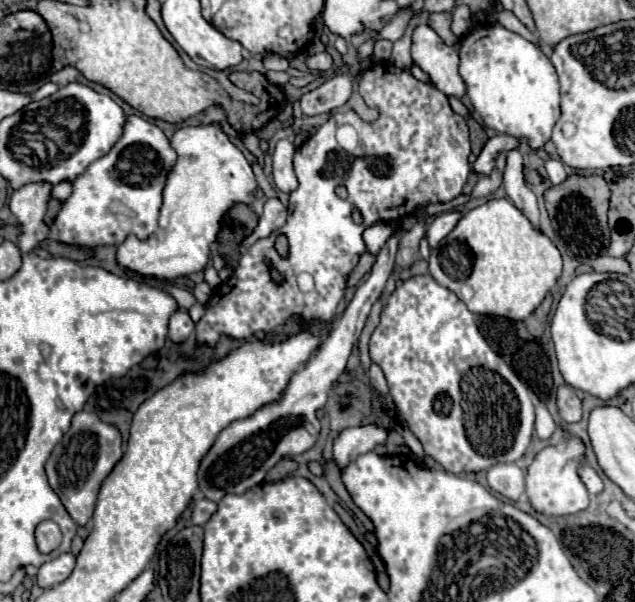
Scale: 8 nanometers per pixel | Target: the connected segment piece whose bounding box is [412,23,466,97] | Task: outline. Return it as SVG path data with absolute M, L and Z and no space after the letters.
M420 23L412 33L412 61L430 75L436 89L444 95L464 95L466 87L458 73L460 57L456 47L448 47L428 23Z

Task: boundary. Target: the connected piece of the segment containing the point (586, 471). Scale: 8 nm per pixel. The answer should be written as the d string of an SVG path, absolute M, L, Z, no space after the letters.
M584 465L584 467L580 469L580 477L582 477L582 481L584 481L586 489L588 489L592 495L596 495L596 493L602 493L602 489L604 489L604 483L602 483L602 479L598 477L598 473L596 473L592 467Z

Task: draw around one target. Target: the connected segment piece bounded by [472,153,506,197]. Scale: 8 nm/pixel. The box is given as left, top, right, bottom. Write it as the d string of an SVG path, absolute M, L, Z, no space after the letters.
M500 153L498 159L496 159L496 167L490 175L486 177L480 177L480 181L476 183L474 191L472 191L472 197L486 197L490 193L494 193L500 185L502 185L502 173L504 173L504 165L506 165L506 155Z

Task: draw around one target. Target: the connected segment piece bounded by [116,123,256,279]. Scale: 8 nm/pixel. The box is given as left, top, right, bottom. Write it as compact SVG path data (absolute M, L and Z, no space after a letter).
M218 123L210 125L198 125L198 127L182 127L172 135L172 147L178 153L178 161L174 169L168 175L166 187L164 187L164 203L160 209L158 229L154 235L150 235L148 241L136 241L134 235L130 235L122 245L118 245L116 251L116 263L124 269L136 271L144 277L158 277L158 279L176 279L184 277L196 271L202 271L208 263L208 249L210 243L216 241L222 215L234 205L234 203L252 203L256 181L250 163L242 155L242 151L232 145L228 135L222 131Z

